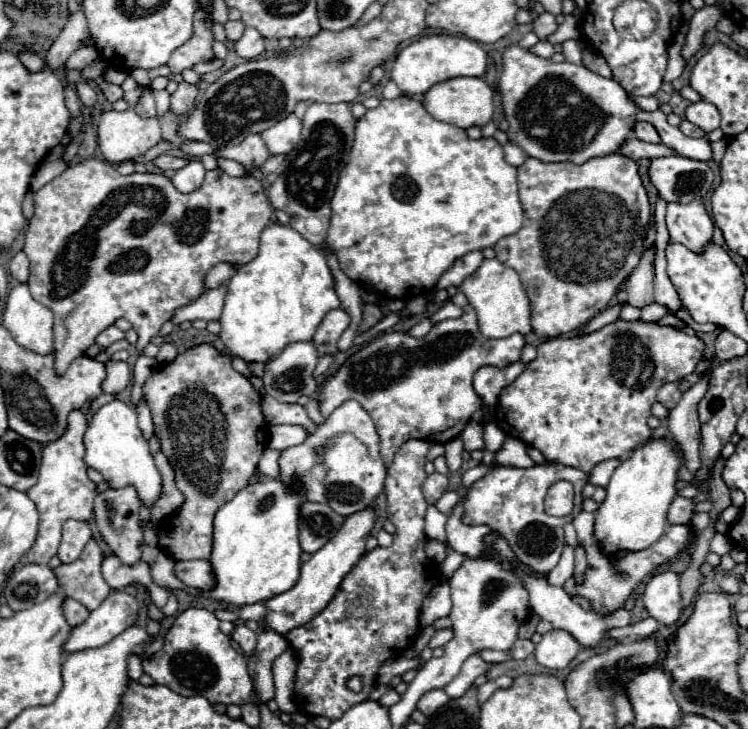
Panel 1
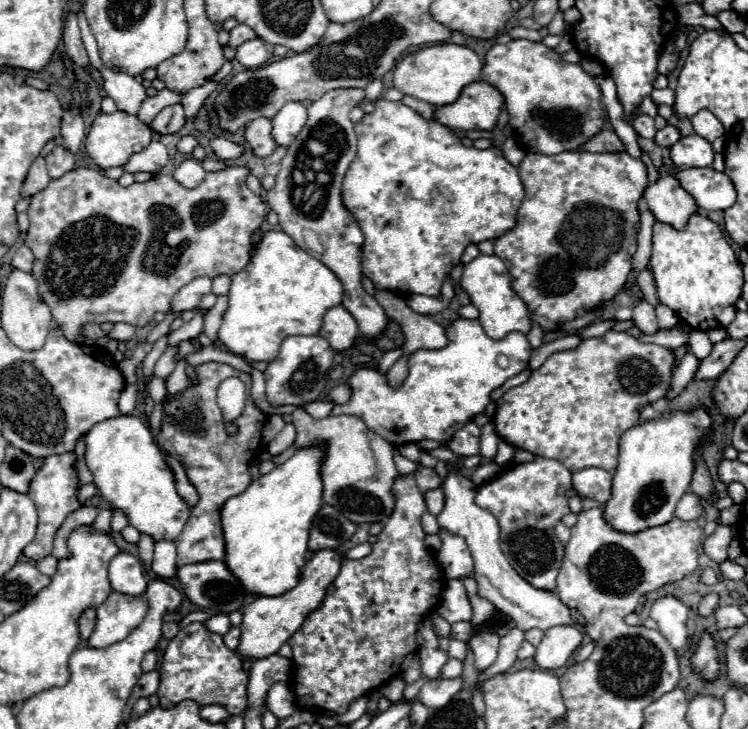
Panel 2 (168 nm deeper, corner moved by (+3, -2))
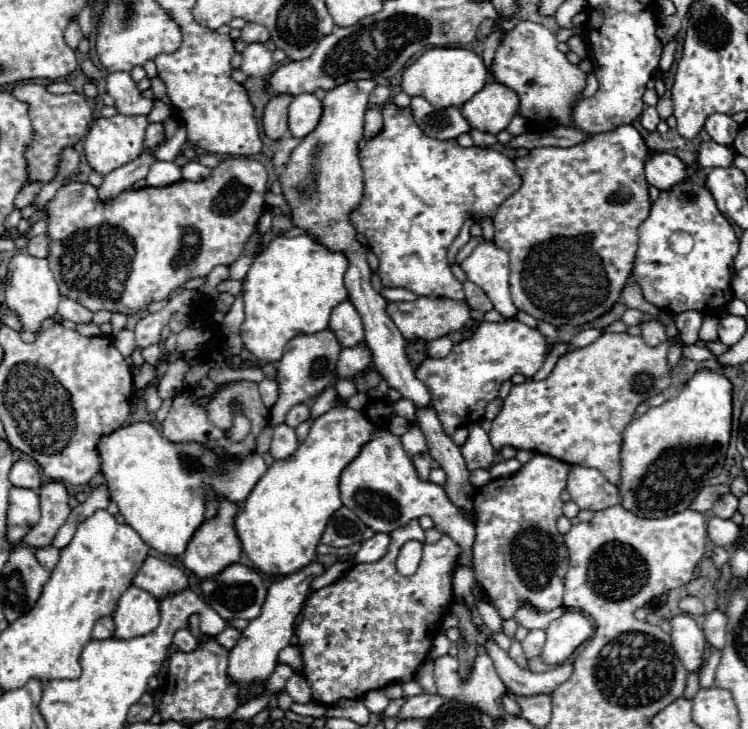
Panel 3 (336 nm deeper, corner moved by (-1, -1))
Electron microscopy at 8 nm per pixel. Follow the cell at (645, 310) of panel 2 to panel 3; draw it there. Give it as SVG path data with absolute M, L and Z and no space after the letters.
M658 320L644 322L640 328L642 328L642 338L648 346L658 346L658 344L666 342L666 328L662 322L658 322Z

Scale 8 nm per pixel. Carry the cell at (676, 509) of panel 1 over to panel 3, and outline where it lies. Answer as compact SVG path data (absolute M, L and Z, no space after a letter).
M720 484L720 486L704 486L702 490L700 490L700 494L696 496L696 500L692 502L692 510L698 510L698 512L708 512L712 506L714 506L714 502L718 500L718 498L722 498L724 494L728 494L730 492L730 486L726 486L726 484Z

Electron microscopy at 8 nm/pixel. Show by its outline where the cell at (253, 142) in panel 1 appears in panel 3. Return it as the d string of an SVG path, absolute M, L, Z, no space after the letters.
M276 94L264 108L262 126L268 138L280 138L288 128L288 106L292 102L290 94Z

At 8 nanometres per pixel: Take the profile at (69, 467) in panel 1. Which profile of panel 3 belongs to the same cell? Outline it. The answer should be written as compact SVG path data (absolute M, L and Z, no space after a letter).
M48 482L40 488L42 516L40 516L38 524L22 538L22 542L26 546L42 548L52 542L58 528L66 522L66 518L70 514L68 498L70 496L68 496L64 484L60 484L60 482Z

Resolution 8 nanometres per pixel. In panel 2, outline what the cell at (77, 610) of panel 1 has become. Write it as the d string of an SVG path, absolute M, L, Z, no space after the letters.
M88 607L80 619L78 619L78 629L80 629L80 639L86 641L94 629L94 619L96 619L96 611L92 607Z

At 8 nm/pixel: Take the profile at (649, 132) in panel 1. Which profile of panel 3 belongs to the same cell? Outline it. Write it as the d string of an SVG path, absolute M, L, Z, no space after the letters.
M646 106L644 112L642 112L642 116L640 116L640 122L642 122L642 126L648 132L654 132L656 126L658 126L658 122L660 122L660 116L656 112L656 106Z

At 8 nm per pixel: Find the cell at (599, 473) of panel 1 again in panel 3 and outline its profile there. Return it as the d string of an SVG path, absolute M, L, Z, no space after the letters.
M570 466L568 486L570 498L580 506L580 510L598 512L620 504L618 488L610 484L598 470L584 466Z

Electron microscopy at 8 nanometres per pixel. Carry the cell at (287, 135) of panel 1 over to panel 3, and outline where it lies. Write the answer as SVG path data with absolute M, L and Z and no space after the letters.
M300 94L290 104L290 130L292 136L304 138L308 136L322 118L322 100L316 98L316 94Z

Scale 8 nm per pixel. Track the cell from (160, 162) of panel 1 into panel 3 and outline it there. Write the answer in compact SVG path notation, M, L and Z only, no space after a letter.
M144 150L134 162L128 162L116 170L112 170L110 174L104 176L102 184L98 186L98 198L100 202L108 204L112 202L120 192L130 190L132 184L140 178L146 178L150 164L154 162L154 156L150 150Z

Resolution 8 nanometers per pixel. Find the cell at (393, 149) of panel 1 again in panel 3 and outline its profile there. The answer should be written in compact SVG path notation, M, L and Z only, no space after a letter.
M388 104L382 114L384 128L360 150L366 186L360 206L350 214L350 222L368 238L372 252L378 256L378 272L384 286L406 288L416 296L448 296L452 300L462 300L464 290L450 270L448 248L470 214L474 214L476 220L486 216L492 218L498 206L520 188L520 176L514 170L514 162L490 148L462 148L456 140L428 138L418 128L408 108L398 110L394 104Z

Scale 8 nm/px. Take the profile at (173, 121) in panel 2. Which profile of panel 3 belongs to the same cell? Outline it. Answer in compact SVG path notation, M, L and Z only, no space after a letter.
M148 124L144 146L146 148L152 148L152 146L160 144L162 140L164 140L164 128L162 128L162 124Z

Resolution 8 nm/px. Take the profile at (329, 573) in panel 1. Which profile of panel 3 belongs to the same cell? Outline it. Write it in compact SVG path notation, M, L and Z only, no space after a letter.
M312 562L306 568L278 578L270 584L266 602L262 606L262 614L254 620L250 620L248 628L242 630L242 638L238 644L230 650L230 660L228 660L228 676L240 686L240 704L260 698L266 694L266 684L256 684L256 682L266 682L276 668L276 658L282 648L290 644L290 638L294 634L294 618L300 614L306 596L310 594L310 582L314 576L320 576L324 572L322 564Z

